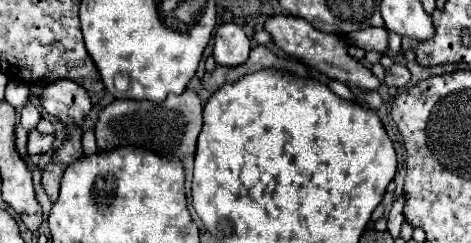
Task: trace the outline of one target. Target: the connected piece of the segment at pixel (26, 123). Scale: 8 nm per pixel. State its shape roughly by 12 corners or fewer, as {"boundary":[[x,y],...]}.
{"boundary":[[34,104],[20,112],[20,124],[30,132],[42,120]]}

